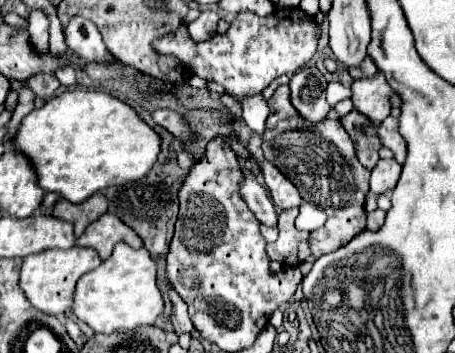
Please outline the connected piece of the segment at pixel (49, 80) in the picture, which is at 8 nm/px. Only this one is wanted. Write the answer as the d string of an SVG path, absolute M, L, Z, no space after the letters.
M50 74L50 76L30 76L30 80L26 80L26 86L36 92L36 96L38 96L36 108L40 108L46 102L46 96L52 96L58 90L60 82L54 74Z

